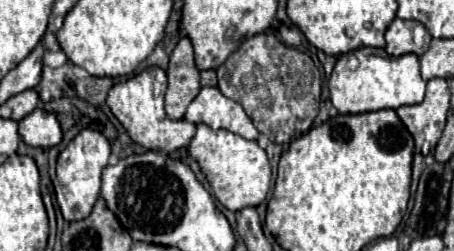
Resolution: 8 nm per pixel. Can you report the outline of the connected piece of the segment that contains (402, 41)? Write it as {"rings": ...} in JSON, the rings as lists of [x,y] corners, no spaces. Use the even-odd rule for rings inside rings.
{"rings":[[[394,19],[386,31],[386,53],[392,57],[400,57],[406,53],[416,53],[422,55],[428,49],[430,35],[426,35],[426,45],[416,47],[412,41],[412,31],[418,25],[418,21],[404,21],[404,19]]]}

